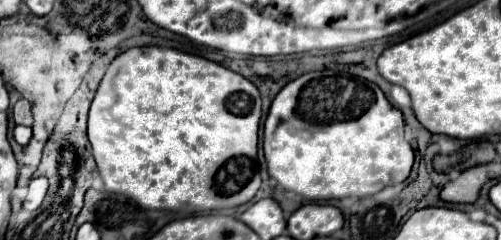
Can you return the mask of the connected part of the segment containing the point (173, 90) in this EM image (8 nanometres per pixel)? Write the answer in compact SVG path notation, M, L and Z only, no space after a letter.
M160 46L133 47L113 59L89 109L87 137L109 193L133 199L141 209L203 213L251 201L261 185L257 133L259 89L239 73L197 55Z

